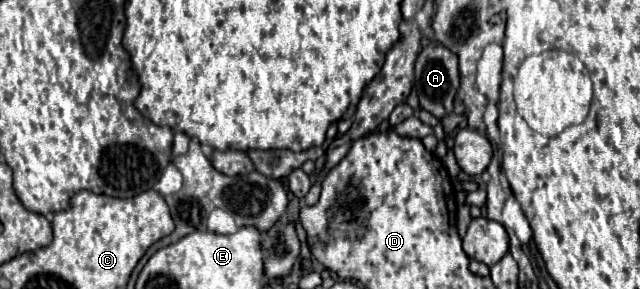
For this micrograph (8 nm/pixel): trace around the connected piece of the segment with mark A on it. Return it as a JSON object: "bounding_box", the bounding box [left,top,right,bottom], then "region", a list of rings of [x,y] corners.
{"bounding_box":[414,44,460,118],"region":[[[424,44],[416,64],[414,64],[414,90],[418,92],[420,108],[434,114],[436,118],[444,118],[454,108],[454,98],[458,92],[460,74],[458,74],[458,56],[446,50],[440,44]]]}

